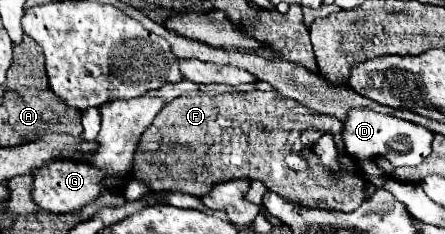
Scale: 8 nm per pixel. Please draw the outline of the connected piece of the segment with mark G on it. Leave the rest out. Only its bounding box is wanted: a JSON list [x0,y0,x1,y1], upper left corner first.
[31,95,163,213]

